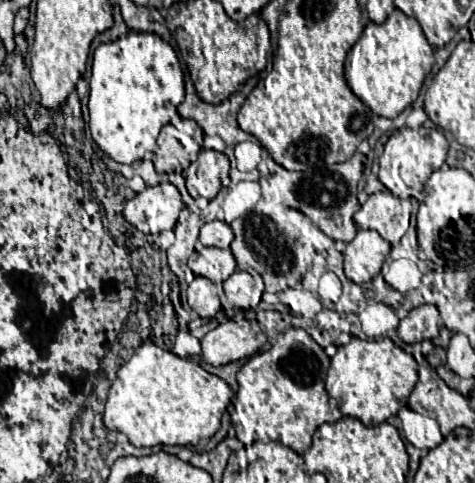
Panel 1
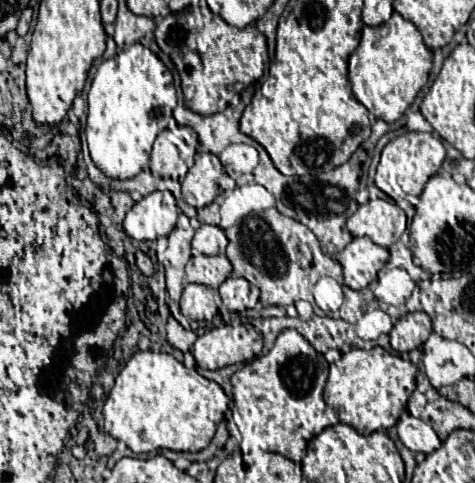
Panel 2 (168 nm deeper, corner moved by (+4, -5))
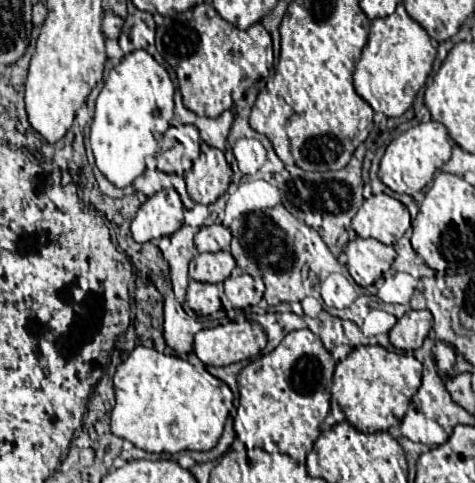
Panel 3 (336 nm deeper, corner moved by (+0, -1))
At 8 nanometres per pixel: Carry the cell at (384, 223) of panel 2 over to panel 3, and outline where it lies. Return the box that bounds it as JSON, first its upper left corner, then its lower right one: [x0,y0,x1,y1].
[352,194,410,244]

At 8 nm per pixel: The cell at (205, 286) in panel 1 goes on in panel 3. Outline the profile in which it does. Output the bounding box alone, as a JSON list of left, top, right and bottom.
[186,280,222,316]

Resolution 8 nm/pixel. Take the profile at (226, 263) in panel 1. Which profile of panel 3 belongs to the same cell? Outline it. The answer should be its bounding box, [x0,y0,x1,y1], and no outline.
[190,252,236,284]

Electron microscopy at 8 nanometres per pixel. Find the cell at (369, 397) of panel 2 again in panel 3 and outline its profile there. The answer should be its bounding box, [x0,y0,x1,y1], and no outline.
[330,346,422,432]

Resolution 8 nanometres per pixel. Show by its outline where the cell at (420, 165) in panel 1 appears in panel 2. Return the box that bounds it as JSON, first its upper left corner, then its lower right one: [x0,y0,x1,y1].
[374,132,446,202]

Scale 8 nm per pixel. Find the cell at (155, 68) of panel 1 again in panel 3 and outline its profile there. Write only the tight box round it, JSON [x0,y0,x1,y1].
[90,50,174,186]

